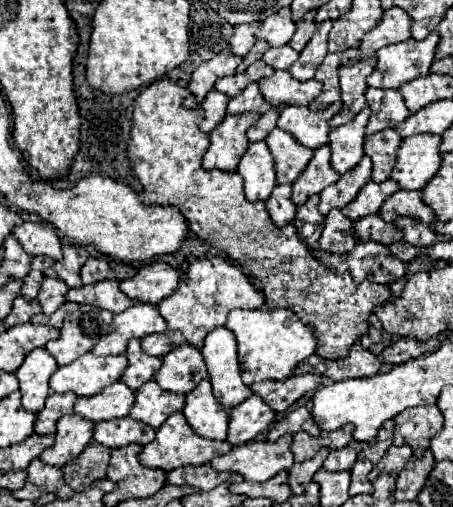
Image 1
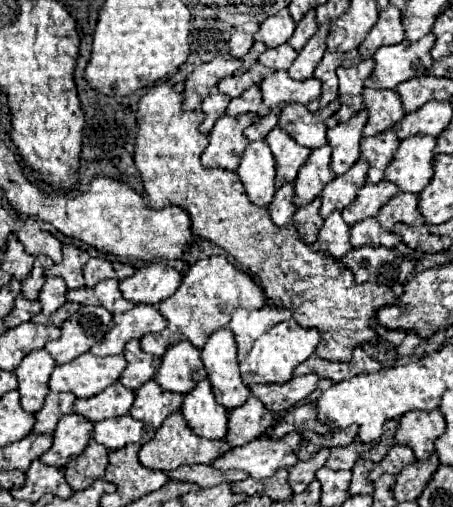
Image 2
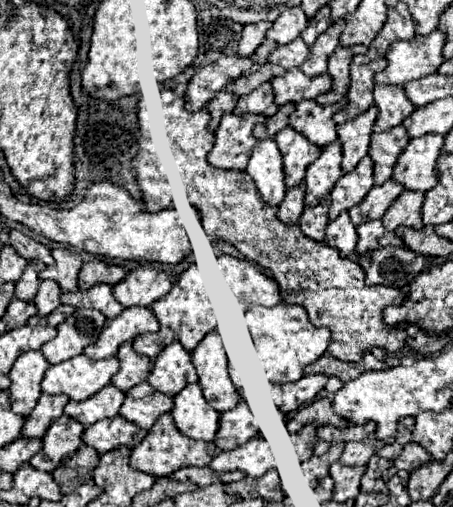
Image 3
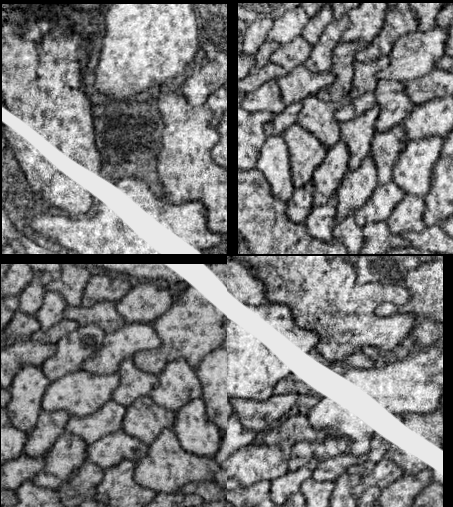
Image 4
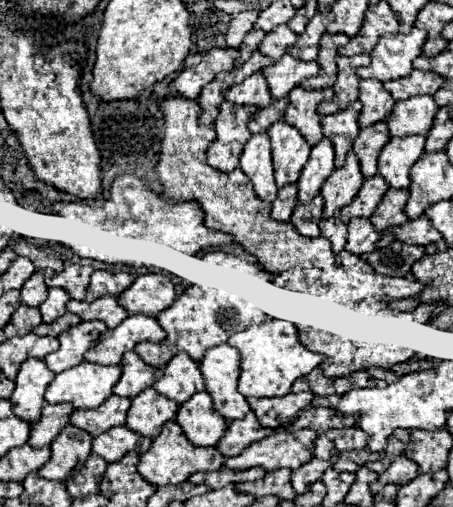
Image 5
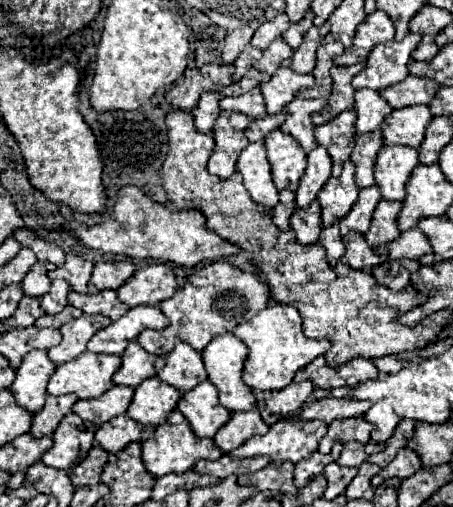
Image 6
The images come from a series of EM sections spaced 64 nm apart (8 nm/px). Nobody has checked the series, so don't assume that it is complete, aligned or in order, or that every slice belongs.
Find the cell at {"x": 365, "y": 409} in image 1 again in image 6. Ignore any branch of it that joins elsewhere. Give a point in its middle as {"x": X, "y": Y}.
{"x": 426, "y": 393}

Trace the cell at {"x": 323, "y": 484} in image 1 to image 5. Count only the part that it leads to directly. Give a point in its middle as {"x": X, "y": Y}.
{"x": 339, "y": 484}

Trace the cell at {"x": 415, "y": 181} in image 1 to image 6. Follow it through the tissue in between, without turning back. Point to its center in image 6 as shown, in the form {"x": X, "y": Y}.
{"x": 394, "y": 165}

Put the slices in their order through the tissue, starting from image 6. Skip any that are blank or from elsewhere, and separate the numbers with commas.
6, 5, 4, 3, 2, 1

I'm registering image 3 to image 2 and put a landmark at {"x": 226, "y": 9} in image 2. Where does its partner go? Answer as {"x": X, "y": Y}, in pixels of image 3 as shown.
{"x": 237, "y": 6}

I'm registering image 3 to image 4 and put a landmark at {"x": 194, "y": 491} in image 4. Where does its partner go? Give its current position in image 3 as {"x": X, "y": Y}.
{"x": 192, "y": 475}

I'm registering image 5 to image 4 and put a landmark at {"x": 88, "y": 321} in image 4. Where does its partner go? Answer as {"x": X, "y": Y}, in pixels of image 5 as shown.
{"x": 90, "y": 314}

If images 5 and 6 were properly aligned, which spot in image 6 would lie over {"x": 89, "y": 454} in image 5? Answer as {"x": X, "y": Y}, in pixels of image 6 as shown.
{"x": 91, "y": 443}

